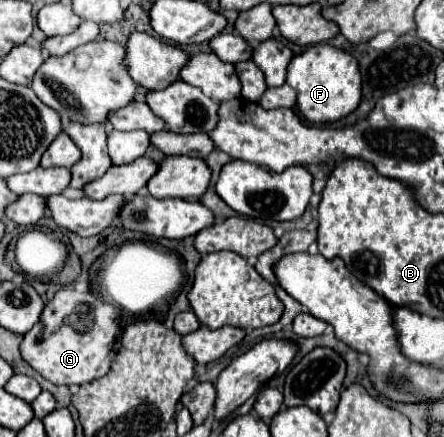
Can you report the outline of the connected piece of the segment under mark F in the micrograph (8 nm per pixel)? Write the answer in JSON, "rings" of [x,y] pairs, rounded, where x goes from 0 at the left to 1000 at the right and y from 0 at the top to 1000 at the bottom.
{"rings":[[[736,98],[691,108],[646,153],[646,190],[669,208],[669,249],[696,281],[750,281],[804,249],[813,227],[813,172],[804,140]]]}

